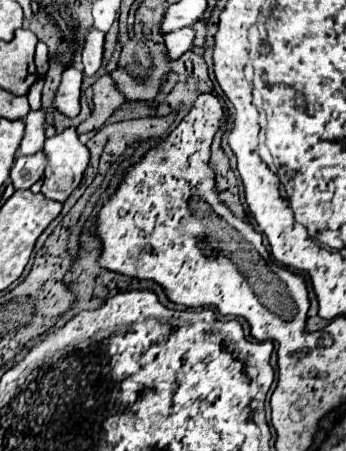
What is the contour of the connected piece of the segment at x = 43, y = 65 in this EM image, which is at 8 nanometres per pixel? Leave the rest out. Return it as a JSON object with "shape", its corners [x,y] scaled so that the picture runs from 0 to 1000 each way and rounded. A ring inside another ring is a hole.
{"shape":[[[118,91],[104,102],[98,135],[110,164],[127,169],[142,153],[142,124],[139,104]]]}

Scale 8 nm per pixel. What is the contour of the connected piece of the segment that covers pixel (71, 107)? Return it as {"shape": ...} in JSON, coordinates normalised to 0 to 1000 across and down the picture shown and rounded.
{"shape":[[[194,151],[182,160],[182,177],[176,177],[176,191],[165,200],[165,213],[159,213],[159,231],[171,239],[171,248],[194,253],[194,257],[223,257],[234,235],[228,235],[228,222],[234,222],[234,155],[223,151]]]}

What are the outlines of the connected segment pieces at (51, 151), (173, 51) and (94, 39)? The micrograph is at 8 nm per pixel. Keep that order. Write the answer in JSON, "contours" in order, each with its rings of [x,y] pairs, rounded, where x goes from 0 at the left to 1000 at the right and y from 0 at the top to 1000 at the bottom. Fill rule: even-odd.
{"contours":[[[[194,284],[130,310],[130,341],[142,346],[142,364],[124,386],[118,430],[188,448],[240,399],[263,350],[257,328],[228,315],[217,284]]],[[[523,62],[523,67],[488,71],[488,75],[477,80],[477,98],[483,98],[488,124],[494,124],[494,129],[517,129],[517,124],[535,120],[540,111],[552,111],[558,89],[564,89],[564,67],[558,67],[558,62]]],[[[275,67],[257,71],[257,84],[246,84],[246,106],[240,106],[240,164],[269,169],[292,151],[298,137],[298,98],[303,98],[303,75]]]]}

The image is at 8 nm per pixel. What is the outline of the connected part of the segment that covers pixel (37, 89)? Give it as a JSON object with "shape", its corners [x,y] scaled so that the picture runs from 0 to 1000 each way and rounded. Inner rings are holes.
{"shape":[[[113,173],[84,197],[78,217],[87,233],[87,244],[110,244],[118,237],[118,215],[124,193],[127,193],[127,177],[121,173]]]}

